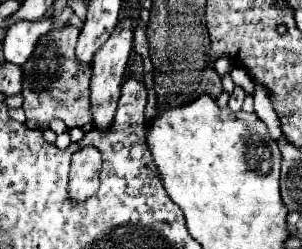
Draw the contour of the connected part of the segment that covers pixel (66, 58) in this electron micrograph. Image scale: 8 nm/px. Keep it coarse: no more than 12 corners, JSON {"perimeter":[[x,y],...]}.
{"perimeter":[[76,27],[46,33],[24,65],[28,119],[92,121]]}

